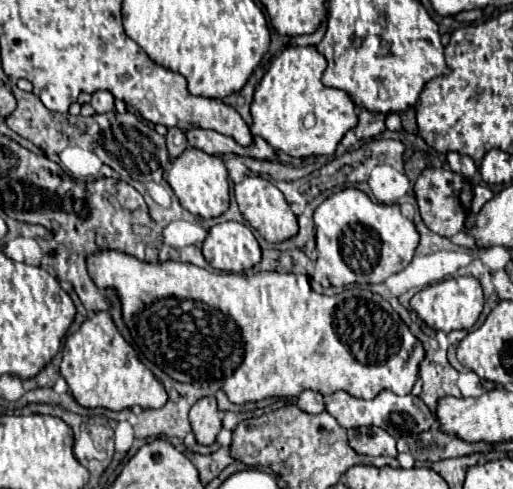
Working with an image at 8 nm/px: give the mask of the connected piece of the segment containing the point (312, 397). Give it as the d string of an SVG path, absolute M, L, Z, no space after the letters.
M304 390L298 396L298 408L308 414L320 414L324 410L324 396L314 390Z

